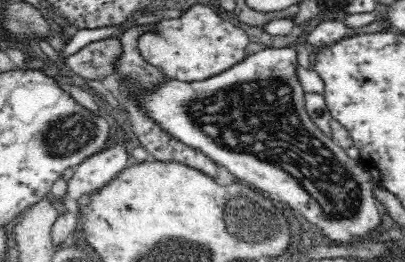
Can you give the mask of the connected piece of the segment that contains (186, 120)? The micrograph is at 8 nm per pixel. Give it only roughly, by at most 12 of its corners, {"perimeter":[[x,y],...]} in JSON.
{"perimeter":[[293,44],[137,100],[325,242],[383,228],[316,127]]}

